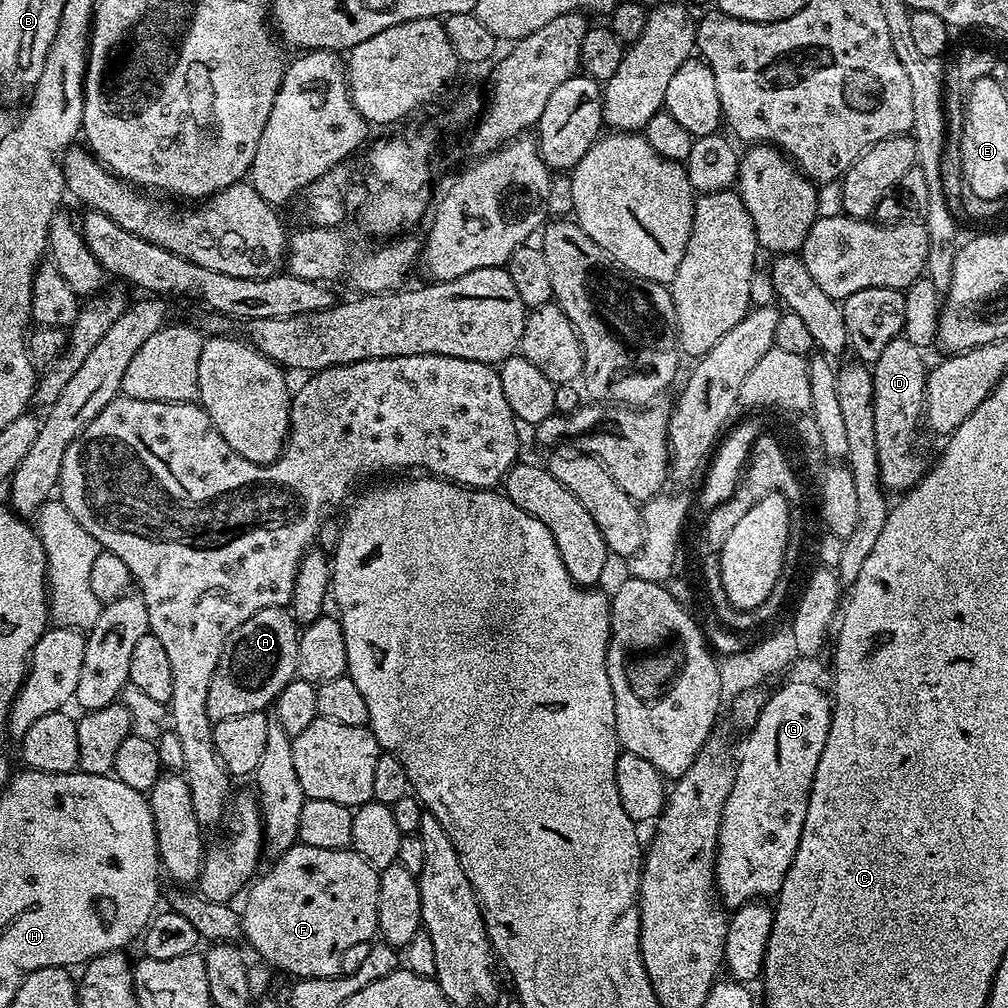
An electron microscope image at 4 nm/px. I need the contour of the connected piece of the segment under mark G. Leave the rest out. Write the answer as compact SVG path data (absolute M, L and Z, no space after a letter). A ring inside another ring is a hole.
M792 680L765 699L764 708L758 714L758 722L747 729L745 736L748 737L740 748L740 760L738 756L735 761L736 777L722 810L716 843L716 891L719 903L725 909L735 910L743 904L750 904L761 898L772 898L779 893L802 838L814 770L818 770L818 758L822 758L822 750L830 734L832 705L829 693L827 696L818 685L811 684L808 680Z

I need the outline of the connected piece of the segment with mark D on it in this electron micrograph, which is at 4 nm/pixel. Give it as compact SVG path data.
M903 334L896 336L882 350L882 358L871 365L874 382L874 439L878 441L878 470L880 481L889 493L903 494L924 476L926 460L912 453L916 424L921 423L926 386L925 353Z

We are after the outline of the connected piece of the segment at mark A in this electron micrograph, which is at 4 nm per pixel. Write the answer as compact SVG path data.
M287 607L258 610L258 614L246 618L246 622L242 622L242 626L238 626L238 630L232 632L230 651L225 650L218 658L218 666L210 678L210 691L206 693L208 717L215 722L234 718L238 714L264 712L269 706L275 705L278 694L282 694L282 690L291 680L297 679L299 641L298 622Z

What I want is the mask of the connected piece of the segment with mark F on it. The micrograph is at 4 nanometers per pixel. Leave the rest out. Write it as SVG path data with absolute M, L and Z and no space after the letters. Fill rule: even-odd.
M297 842L290 850L286 850L282 855L275 857L271 861L272 869L257 882L247 889L248 897L244 900L244 912L242 908L242 936L248 944L257 952L259 959L273 969L281 968L284 972L289 972L292 978L326 978L327 976L341 975L340 963L344 960L344 955L351 948L356 948L359 944L367 945L369 941L377 935L378 929L376 919L378 918L378 886L380 885L380 873L367 864L357 852L339 848L338 850L322 850L318 846L306 846Z

